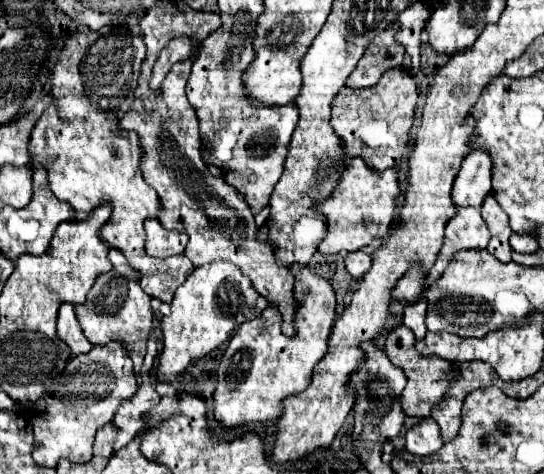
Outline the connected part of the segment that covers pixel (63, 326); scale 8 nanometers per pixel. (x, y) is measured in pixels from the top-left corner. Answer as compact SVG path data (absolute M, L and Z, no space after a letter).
M62 304L58 312L58 336L72 348L72 354L84 354L94 346L84 336L80 322L76 320L74 304Z

